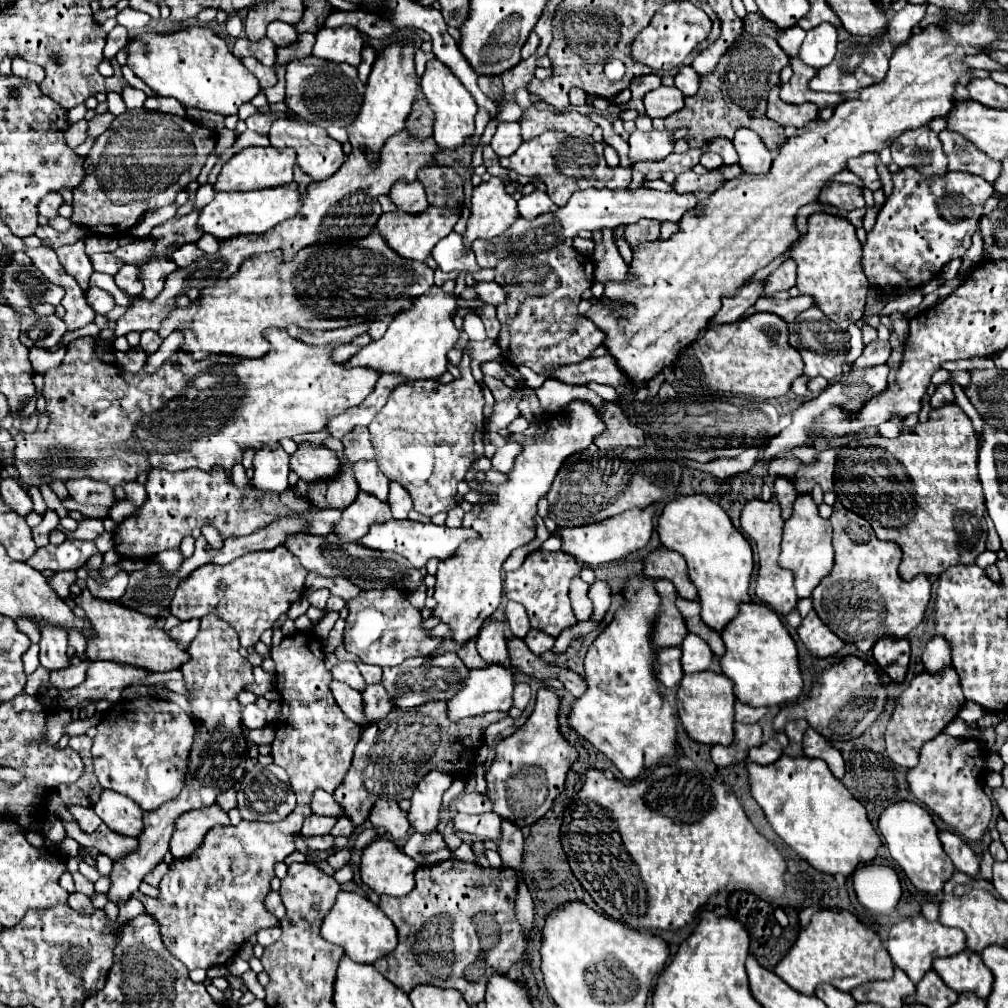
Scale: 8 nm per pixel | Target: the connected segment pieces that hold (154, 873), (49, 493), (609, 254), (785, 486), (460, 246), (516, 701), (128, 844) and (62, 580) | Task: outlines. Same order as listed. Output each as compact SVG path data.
M159 862L159 864L143 878L143 882L147 882L147 884L151 884L151 886L157 888L157 886L161 884L161 878L167 874L167 868L169 868L169 866L167 866L165 862Z
M43 485L40 492L49 510L57 512L57 515L60 518L64 518L69 515L69 510L63 507L59 498L49 486Z
M603 230L603 244L595 248L591 256L595 264L595 280L601 284L609 280L633 280L635 276L629 274L629 264L619 256L615 244L613 244L613 232Z
M777 476L773 490L775 490L775 496L777 496L781 508L783 508L783 518L785 518L785 520L791 518L793 502L795 502L795 496L797 496L795 484L793 484L789 478L785 478L785 476Z
M451 232L449 236L437 242L437 246L433 248L433 258L443 272L475 274L481 270L481 266L475 262L473 252L465 250L461 234L457 232Z
M517 682L515 694L513 694L513 706L517 706L517 708L523 710L523 708L527 706L529 698L531 698L531 688L529 688L529 684L527 684L527 682Z
M65 822L65 830L81 846L97 848L101 854L109 856L111 860L113 858L121 858L121 854L125 854L125 850L133 850L133 846L137 846L137 838L117 834L117 832L109 830L105 824L101 824L93 834L85 834L73 822Z
M55 572L47 582L49 586L53 586L53 590L61 596L61 598L67 598L69 596L69 586L77 580L75 572Z

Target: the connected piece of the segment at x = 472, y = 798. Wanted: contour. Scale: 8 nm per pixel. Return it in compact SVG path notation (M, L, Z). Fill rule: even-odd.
M469 792L469 794L461 794L457 798L457 810L465 812L465 814L483 814L483 812L493 810L493 802L489 802L487 794Z

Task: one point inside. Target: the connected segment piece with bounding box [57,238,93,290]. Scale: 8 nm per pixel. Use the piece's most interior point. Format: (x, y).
(73, 256)

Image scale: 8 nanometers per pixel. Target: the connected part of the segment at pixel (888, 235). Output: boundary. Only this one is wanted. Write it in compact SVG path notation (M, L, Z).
M903 168L893 174L893 184L895 188L879 210L877 222L863 244L861 268L869 280L871 292L915 292L919 286L939 276L949 260L963 258L971 246L971 236L979 228L983 206L995 192L993 186L985 182L985 178L975 174L949 172L945 178L925 178L913 168Z

